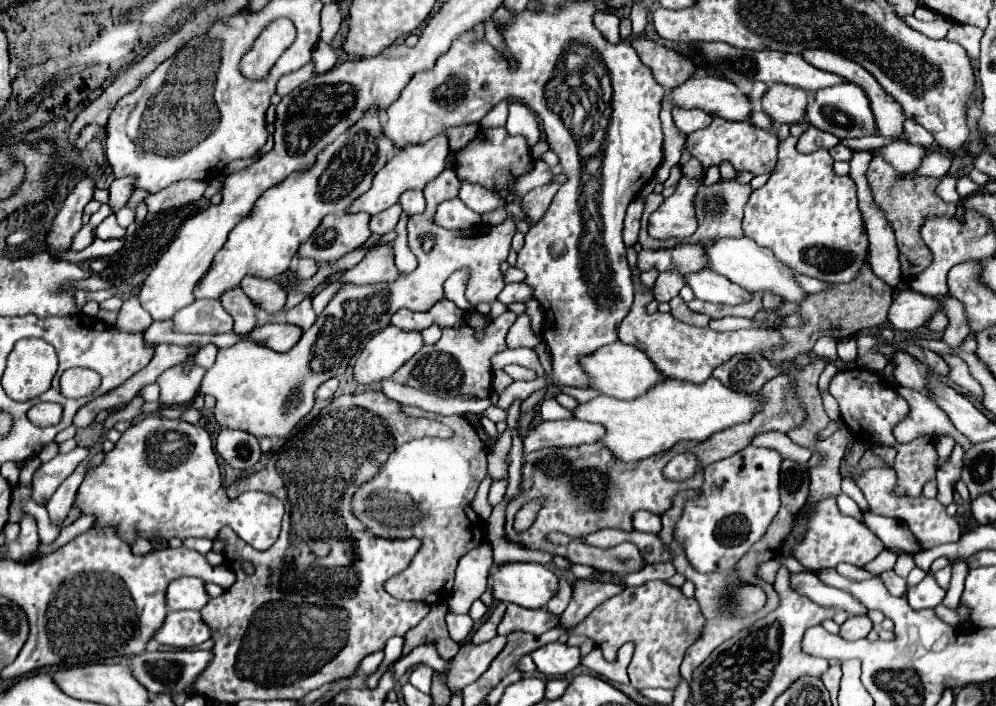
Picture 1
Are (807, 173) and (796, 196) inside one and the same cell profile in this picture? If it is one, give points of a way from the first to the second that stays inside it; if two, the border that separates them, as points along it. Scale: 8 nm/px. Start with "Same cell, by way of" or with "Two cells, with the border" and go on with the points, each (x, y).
Same cell, by way of (805, 185)

